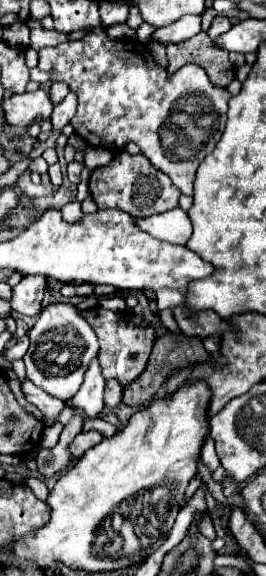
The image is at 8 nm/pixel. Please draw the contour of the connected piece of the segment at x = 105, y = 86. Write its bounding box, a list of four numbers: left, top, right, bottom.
[37,27,231,195]

